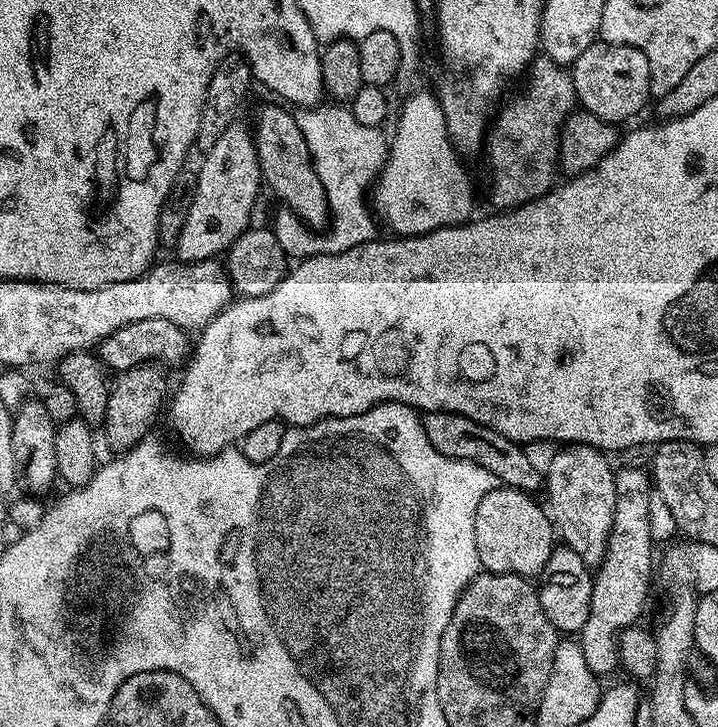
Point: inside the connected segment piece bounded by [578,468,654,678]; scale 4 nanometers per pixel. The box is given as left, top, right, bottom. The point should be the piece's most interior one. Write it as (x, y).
(620, 587)

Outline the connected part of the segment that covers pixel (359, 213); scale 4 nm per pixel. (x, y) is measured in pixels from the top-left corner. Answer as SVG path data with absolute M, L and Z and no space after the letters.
M321 102L311 108L297 111L295 118L302 130L302 138L306 138L306 146L312 155L314 170L318 178L322 178L322 190L326 190L330 223L326 230L313 230L306 227L294 213L280 210L280 213L270 221L270 227L274 238L278 238L278 246L282 246L284 255L299 262L308 260L311 256L325 256L354 250L354 246L362 246L366 242L377 239L378 220L370 207L369 192L388 160L389 137L383 136L380 128L362 126L362 122L354 118L351 107L341 106L336 102Z

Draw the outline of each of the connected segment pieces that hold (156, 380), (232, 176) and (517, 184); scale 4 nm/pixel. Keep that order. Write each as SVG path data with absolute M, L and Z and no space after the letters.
M155 362L140 364L136 368L119 373L115 377L116 380L111 381L102 425L102 431L110 447L120 448L119 450L134 448L151 433L148 431L151 430L160 407L163 404L165 407L170 396L170 388L168 392L168 380L164 377L164 372L165 369Z
M233 122L203 156L204 161L196 172L194 198L182 234L178 234L174 245L174 251L180 255L177 257L184 262L210 260L227 253L228 247L253 223L252 211L262 189L260 163L251 127L243 128L240 122Z
M537 55L522 83L524 89L513 100L505 99L499 105L486 133L488 172L492 175L488 200L496 210L520 208L553 191L557 183L560 134L578 104L571 71L549 56Z

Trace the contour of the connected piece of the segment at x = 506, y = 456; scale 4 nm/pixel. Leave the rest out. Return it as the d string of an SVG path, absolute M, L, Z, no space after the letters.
M426 412L423 413L422 419L424 421L424 429L426 430L426 438L430 438L430 446L434 446L436 452L446 454L455 460L474 462L478 466L482 466L482 470L490 470L490 474L494 474L497 482L505 488L517 488L520 492L536 494L539 488L541 491L545 487L545 473L541 469L536 468L534 462L529 462L526 459L526 454L521 445L516 444L502 434L498 434L498 430L490 430L490 426L482 426L478 422L474 422L457 412Z

